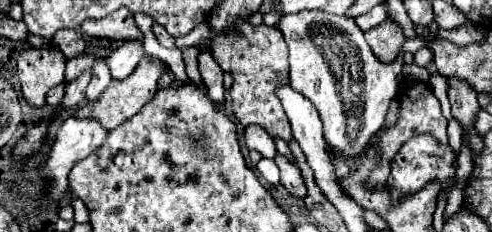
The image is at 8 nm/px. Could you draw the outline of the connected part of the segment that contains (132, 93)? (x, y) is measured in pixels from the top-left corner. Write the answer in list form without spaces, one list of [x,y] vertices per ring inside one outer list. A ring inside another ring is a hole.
[[[144,57],[138,67],[134,69],[132,77],[128,77],[128,81],[112,81],[108,85],[108,89],[94,101],[86,103],[84,107],[78,107],[78,111],[74,113],[74,117],[78,119],[94,119],[98,121],[106,131],[116,129],[118,125],[122,125],[126,119],[130,119],[132,115],[136,115],[158,91],[158,77],[164,73],[162,63],[158,59],[152,57]]]

